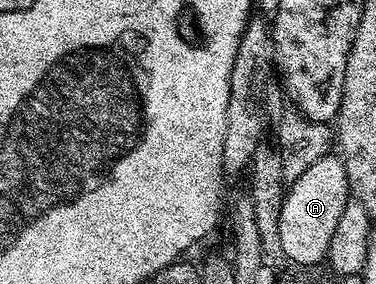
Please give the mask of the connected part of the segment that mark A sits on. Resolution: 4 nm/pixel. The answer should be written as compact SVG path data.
M335 153L323 155L310 167L301 173L300 177L290 182L286 193L283 196L280 220L280 240L283 257L287 257L291 262L297 264L297 267L315 267L326 258L329 243L333 239L334 230L337 229L337 223L344 213L345 205L350 202L351 194L348 185L348 175L345 173L342 158Z

